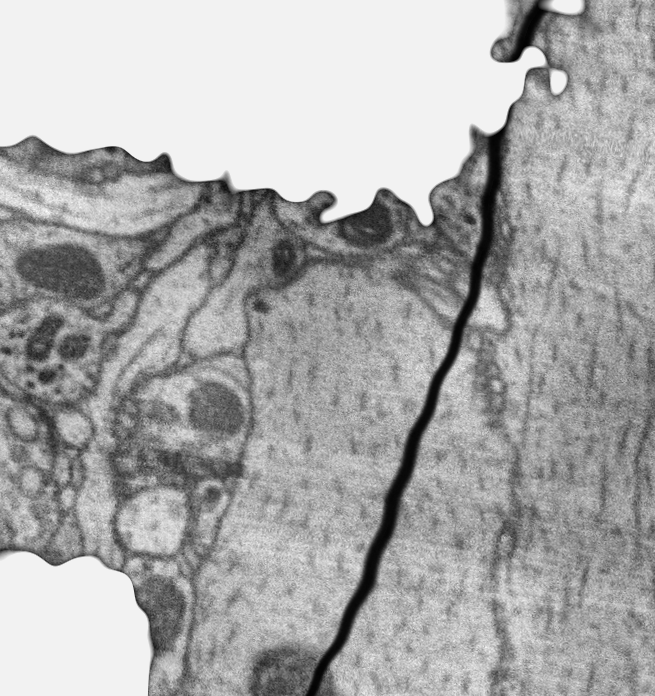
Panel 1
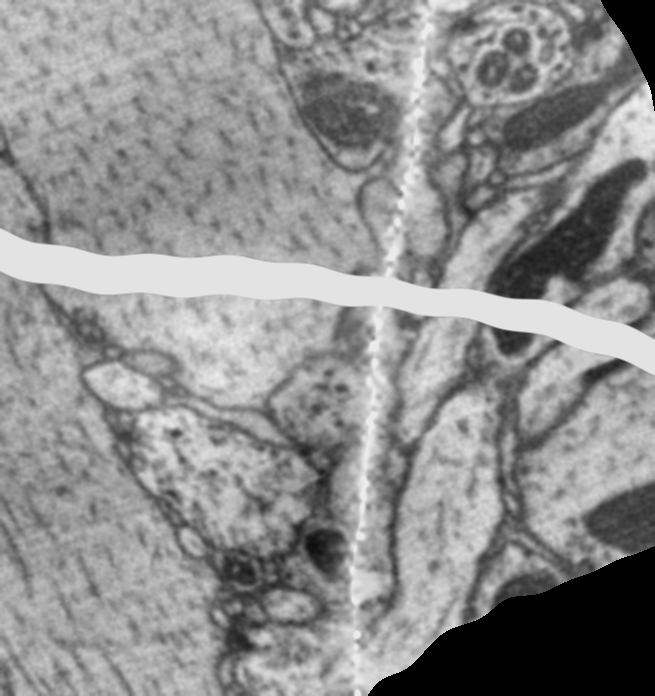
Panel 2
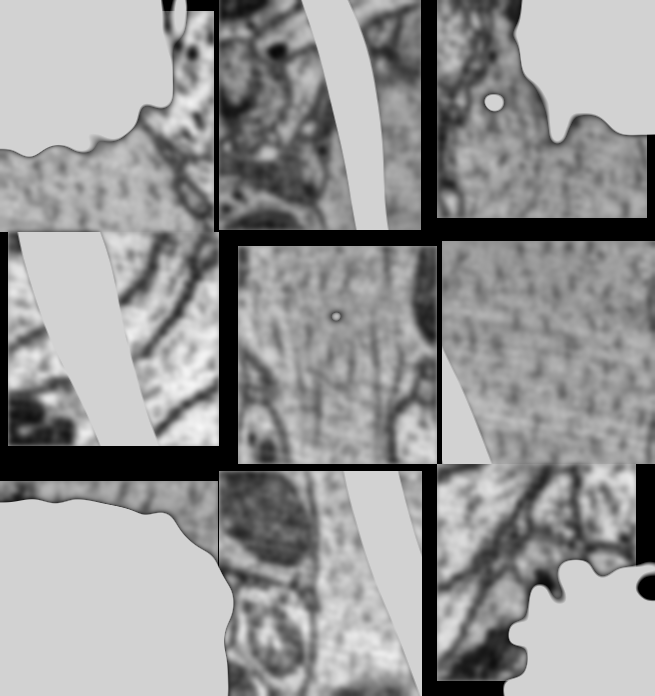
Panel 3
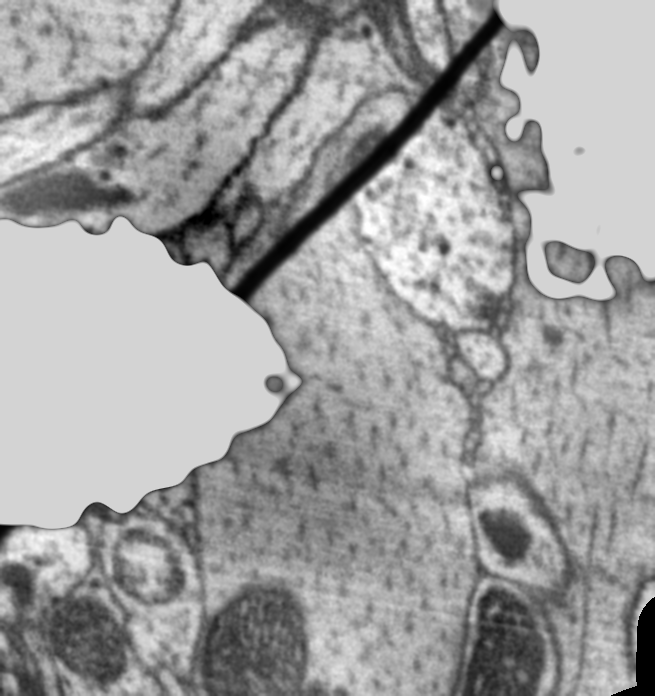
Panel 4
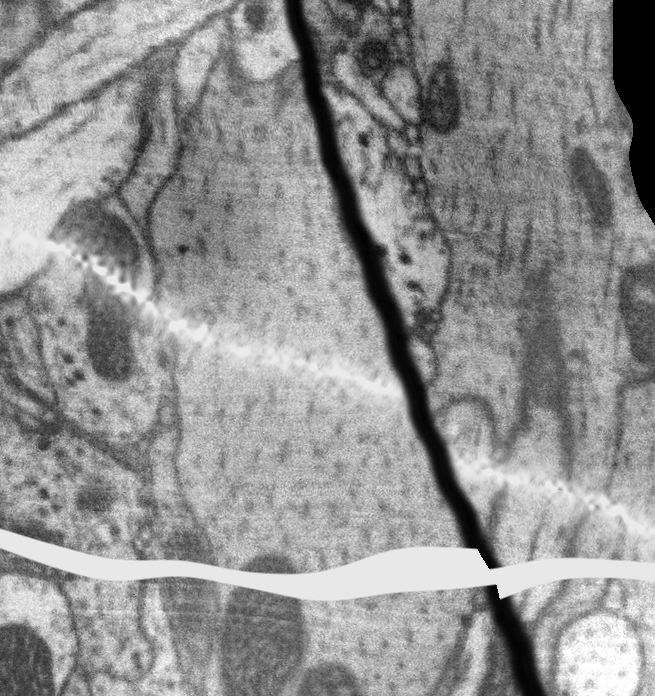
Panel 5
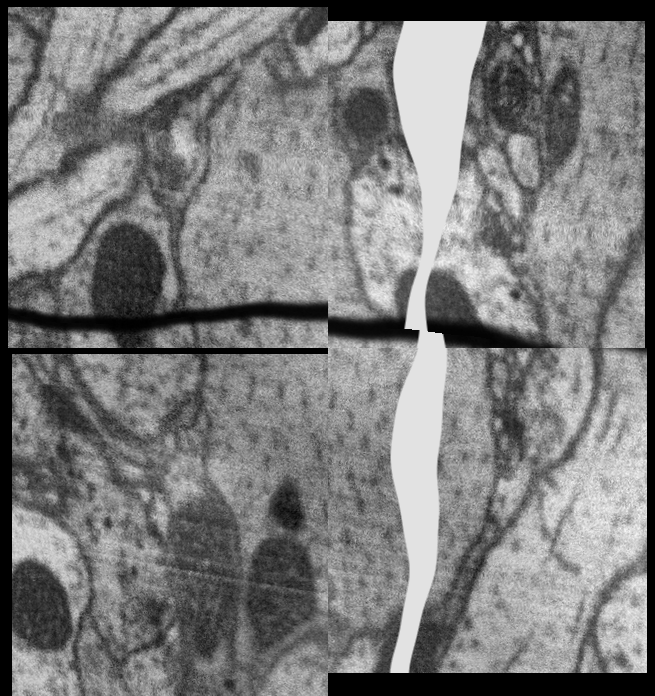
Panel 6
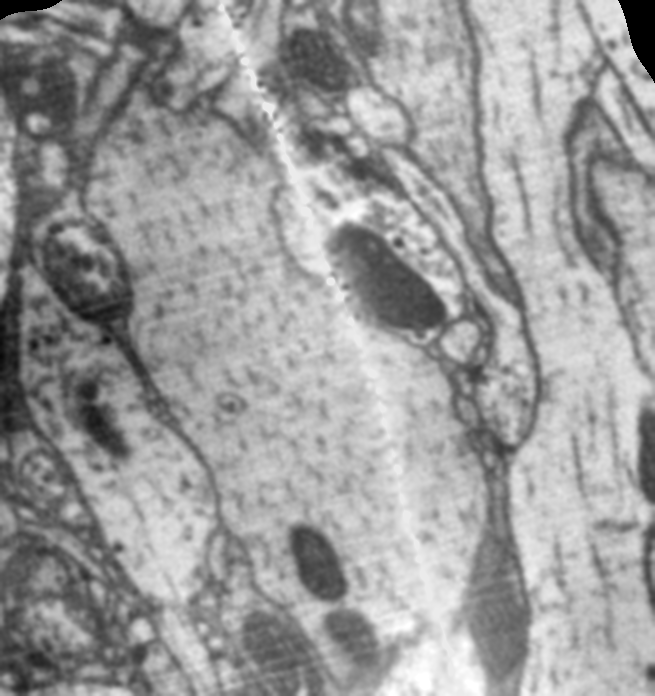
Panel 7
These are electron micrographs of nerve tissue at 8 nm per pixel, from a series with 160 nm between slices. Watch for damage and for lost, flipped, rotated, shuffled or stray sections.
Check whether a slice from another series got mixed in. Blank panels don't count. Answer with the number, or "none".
none

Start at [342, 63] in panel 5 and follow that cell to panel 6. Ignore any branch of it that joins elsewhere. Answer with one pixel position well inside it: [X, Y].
[494, 162]

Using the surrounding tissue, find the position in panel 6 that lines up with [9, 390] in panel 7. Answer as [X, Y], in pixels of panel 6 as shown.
[61, 228]

